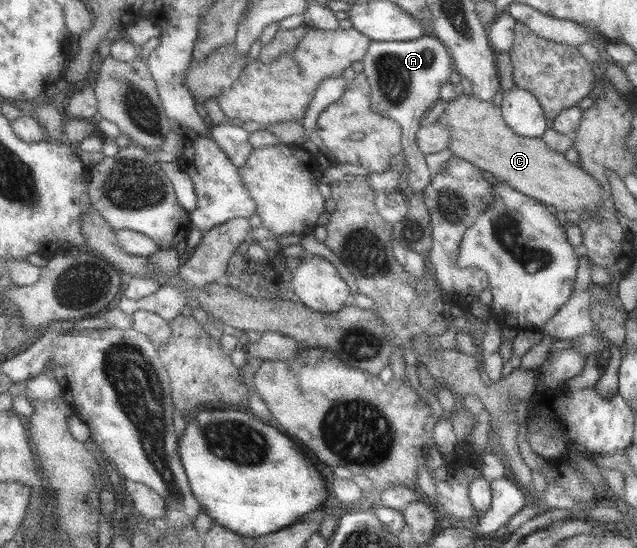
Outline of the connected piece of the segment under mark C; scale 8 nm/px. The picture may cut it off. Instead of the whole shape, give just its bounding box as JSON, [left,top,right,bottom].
[436,94,602,212]

